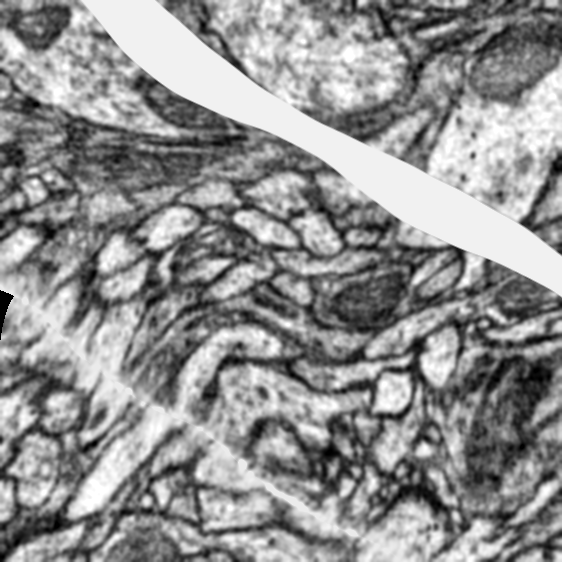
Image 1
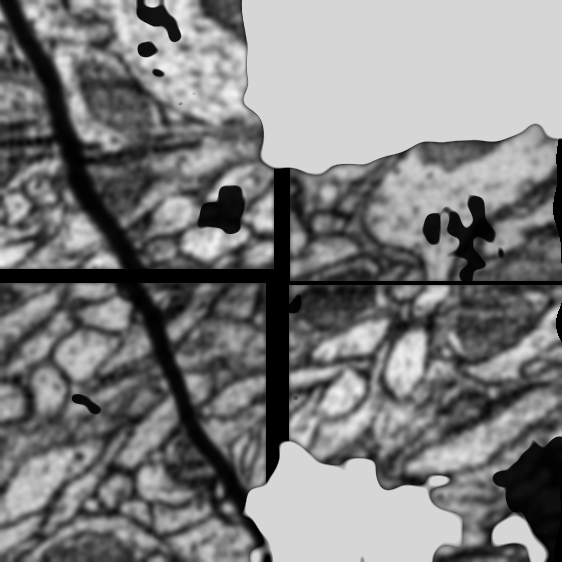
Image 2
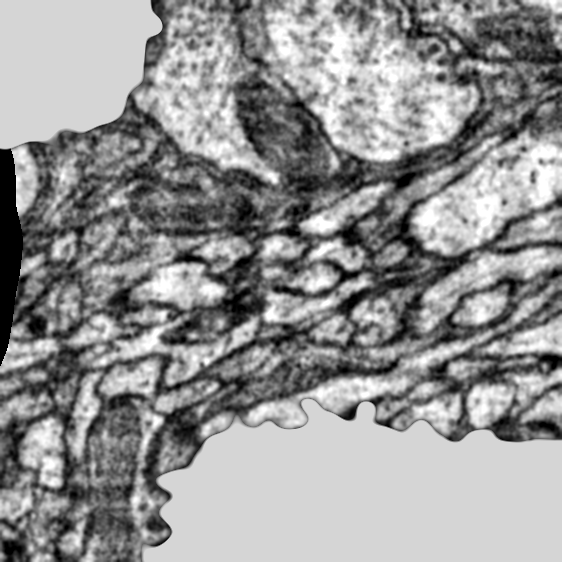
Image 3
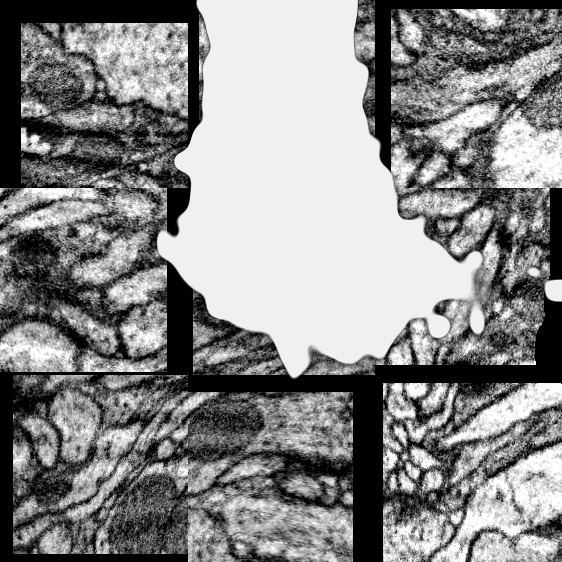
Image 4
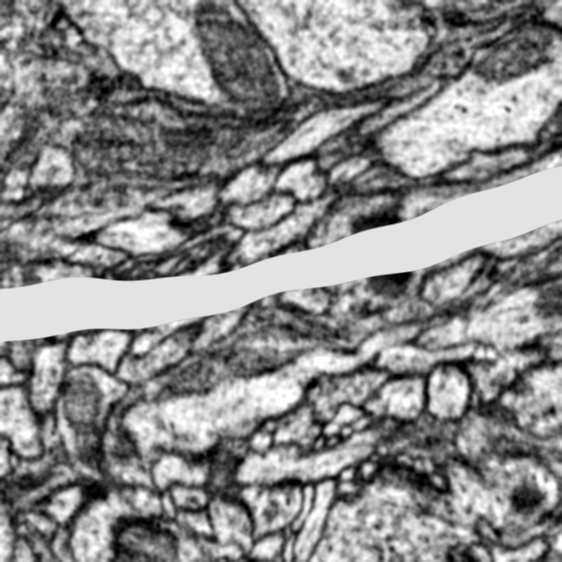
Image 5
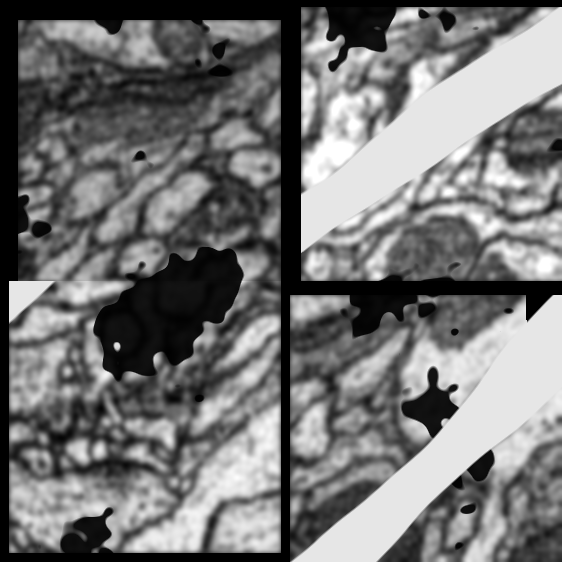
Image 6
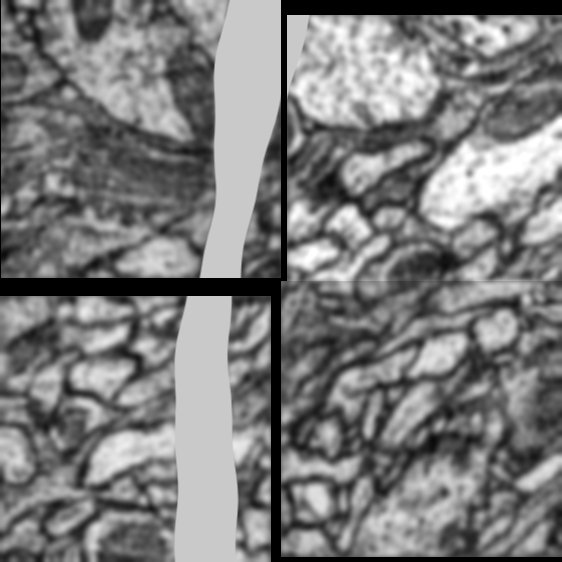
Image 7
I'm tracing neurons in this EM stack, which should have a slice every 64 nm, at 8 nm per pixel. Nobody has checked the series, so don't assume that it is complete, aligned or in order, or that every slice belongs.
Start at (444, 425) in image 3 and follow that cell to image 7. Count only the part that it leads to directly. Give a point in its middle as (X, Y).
(442, 353)

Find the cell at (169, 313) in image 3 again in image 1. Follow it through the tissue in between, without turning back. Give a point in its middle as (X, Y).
(116, 253)

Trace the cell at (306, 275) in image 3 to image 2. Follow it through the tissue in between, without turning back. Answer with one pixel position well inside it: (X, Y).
(210, 239)

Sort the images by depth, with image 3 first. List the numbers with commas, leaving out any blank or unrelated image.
3, 5, 7, 1, 2, 6, 4

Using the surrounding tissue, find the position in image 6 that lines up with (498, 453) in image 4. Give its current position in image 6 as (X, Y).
(233, 400)

